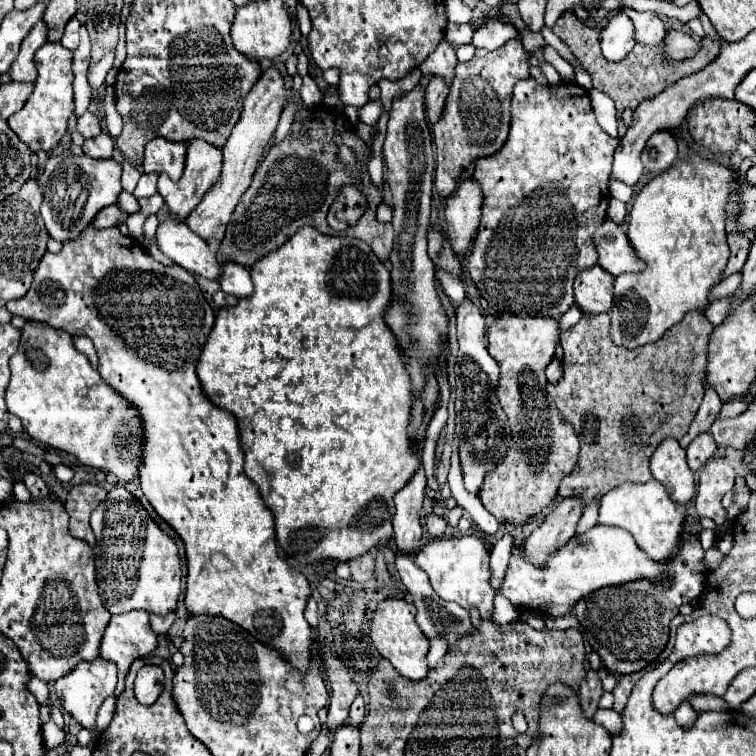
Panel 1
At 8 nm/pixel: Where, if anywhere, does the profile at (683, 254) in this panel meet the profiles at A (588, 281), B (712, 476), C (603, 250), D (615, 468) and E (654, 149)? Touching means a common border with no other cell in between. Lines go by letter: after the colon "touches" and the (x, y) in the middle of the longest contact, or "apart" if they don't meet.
A: touches (613, 294)
B: apart
C: touches (634, 255)
D: touches (647, 343)
E: touches (670, 166)

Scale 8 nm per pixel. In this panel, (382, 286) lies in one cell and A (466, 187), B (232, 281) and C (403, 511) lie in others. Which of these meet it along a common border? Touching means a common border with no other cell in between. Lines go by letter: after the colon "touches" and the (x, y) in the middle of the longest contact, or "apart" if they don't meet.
A: apart
B: touches (252, 283)
C: touches (395, 494)

